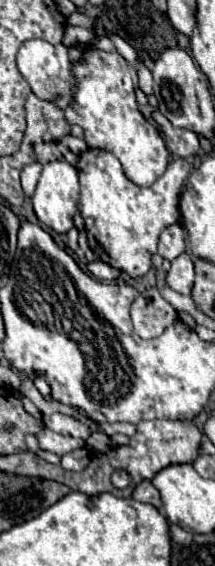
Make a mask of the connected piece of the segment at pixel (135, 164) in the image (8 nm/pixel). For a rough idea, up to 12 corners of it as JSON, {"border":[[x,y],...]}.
{"border":[[96,48],[72,64],[66,120],[150,186],[168,166],[136,70]]}

